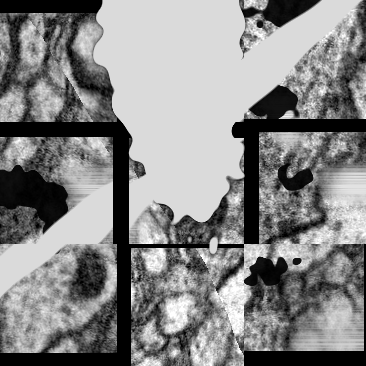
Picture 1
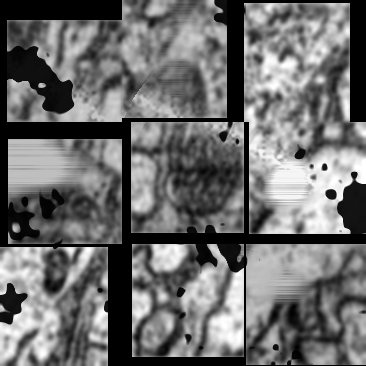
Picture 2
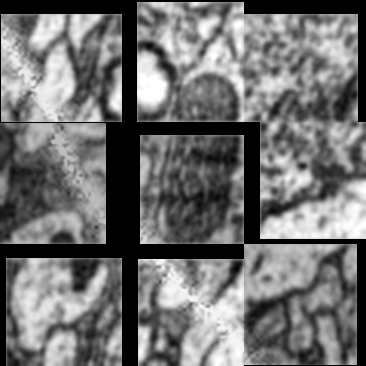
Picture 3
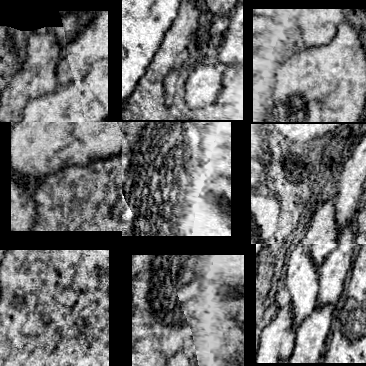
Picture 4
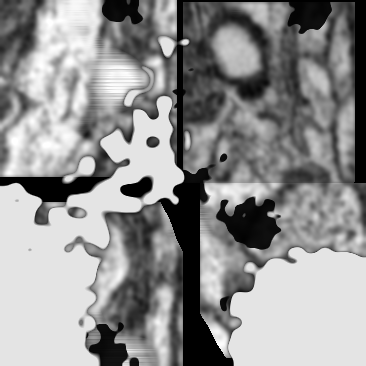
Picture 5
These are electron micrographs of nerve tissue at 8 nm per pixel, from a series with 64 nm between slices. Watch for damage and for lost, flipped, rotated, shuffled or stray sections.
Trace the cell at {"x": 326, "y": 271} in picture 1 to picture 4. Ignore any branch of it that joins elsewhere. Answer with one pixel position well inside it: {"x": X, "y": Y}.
{"x": 36, "y": 78}

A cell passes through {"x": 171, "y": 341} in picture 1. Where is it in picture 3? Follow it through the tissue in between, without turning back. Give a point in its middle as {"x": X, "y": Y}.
{"x": 161, "y": 344}

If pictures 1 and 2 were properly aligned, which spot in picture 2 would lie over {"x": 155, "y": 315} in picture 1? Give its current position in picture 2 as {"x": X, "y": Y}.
{"x": 138, "y": 252}

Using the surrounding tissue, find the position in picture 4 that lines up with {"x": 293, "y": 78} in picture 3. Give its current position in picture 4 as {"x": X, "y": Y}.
{"x": 47, "y": 327}

